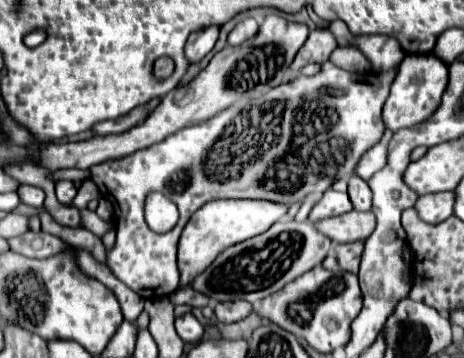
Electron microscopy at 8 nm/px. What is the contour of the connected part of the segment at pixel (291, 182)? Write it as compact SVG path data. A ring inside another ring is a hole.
M327 60L321 64L321 70L315 76L299 76L293 82L271 88L271 92L277 90L279 94L273 94L265 102L279 104L259 106L257 100L253 100L251 106L255 106L255 114L249 114L247 128L237 130L233 110L225 110L207 122L187 126L157 144L133 152L127 158L93 166L91 178L97 182L101 194L113 204L117 224L117 242L111 252L107 252L105 264L125 286L129 286L145 300L173 294L179 288L177 240L183 226L197 208L217 198L263 198L269 202L291 206L295 202L301 202L311 192L325 192L335 180L351 176L361 154L371 148L385 130L381 122L381 108L387 100L393 78L395 72L387 72L383 76L369 72L353 74ZM153 190L163 192L167 198L179 204L179 222L167 234L151 232L143 218L143 200Z

